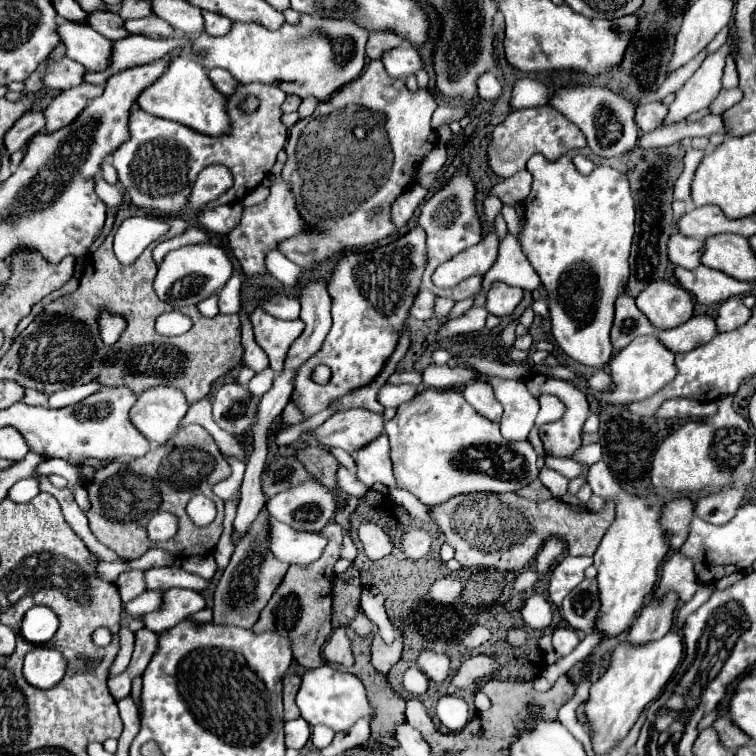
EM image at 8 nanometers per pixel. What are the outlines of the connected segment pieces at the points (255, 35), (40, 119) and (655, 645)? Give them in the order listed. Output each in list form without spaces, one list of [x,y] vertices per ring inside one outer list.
[[[302,16],[298,26],[284,24],[276,32],[264,30],[264,26],[256,26],[256,24],[234,22],[232,30],[228,34],[224,34],[224,36],[200,34],[196,38],[196,42],[194,42],[194,52],[202,54],[202,58],[198,62],[206,70],[224,68],[242,84],[262,82],[262,84],[278,86],[286,94],[296,94],[300,98],[316,96],[320,100],[328,100],[338,88],[342,88],[344,84],[348,84],[348,82],[356,80],[356,76],[360,76],[360,72],[362,72],[362,68],[366,64],[366,54],[364,54],[366,42],[368,42],[368,32],[364,32],[364,28],[360,28],[358,24],[352,24],[352,20]]]
[[[26,112],[16,120],[16,124],[4,134],[4,146],[8,152],[18,152],[24,150],[28,140],[44,130],[44,114],[42,112]]]
[[[670,630],[664,638],[654,642],[646,644],[620,642],[616,646],[608,670],[598,682],[592,684],[590,700],[584,710],[588,716],[588,724],[592,724],[590,736],[596,754],[608,752],[628,734],[628,730],[634,726],[636,718],[646,708],[646,704],[660,696],[662,688],[672,678],[680,658],[682,658],[682,638],[676,630]]]

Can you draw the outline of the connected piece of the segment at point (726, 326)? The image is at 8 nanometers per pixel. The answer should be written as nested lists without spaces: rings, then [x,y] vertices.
[[[740,296],[728,298],[726,302],[722,302],[722,306],[718,310],[718,316],[716,316],[718,330],[720,332],[728,332],[732,328],[738,328],[740,324],[744,324],[750,318],[750,314],[752,312],[742,304]]]

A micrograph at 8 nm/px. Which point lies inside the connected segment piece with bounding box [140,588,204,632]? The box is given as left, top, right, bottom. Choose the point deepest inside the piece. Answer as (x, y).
(177, 604)

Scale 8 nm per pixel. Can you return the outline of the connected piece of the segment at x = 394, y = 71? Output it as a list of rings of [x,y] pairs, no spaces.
[[[408,44],[394,48],[392,52],[386,52],[382,56],[382,62],[386,66],[386,72],[394,78],[408,78],[424,68],[424,62],[422,62],[418,50]]]

